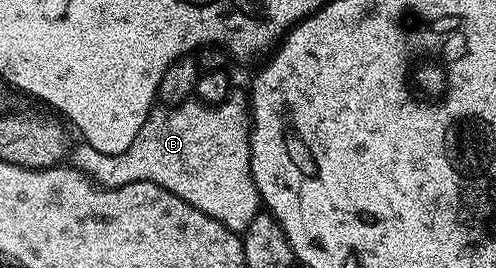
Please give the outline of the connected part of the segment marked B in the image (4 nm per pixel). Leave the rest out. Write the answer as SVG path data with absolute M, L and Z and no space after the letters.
M186 98L166 112L154 111L123 154L99 154L90 144L81 142L72 149L72 163L90 180L107 188L136 180L155 182L227 226L227 230L244 234L259 210L259 197L249 157L251 108L241 100L230 98L210 106Z

